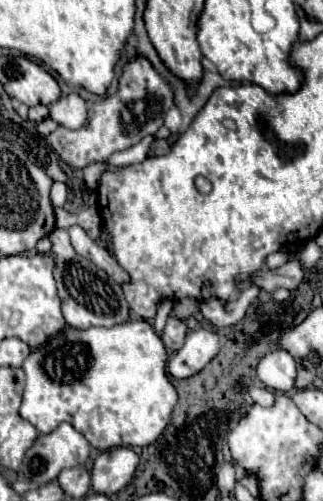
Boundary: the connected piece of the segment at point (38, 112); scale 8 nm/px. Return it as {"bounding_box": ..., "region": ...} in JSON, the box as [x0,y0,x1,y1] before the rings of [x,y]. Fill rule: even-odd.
{"bounding_box":[28,105,49,124],"region":[[[36,105],[29,107],[28,118],[36,124],[40,123],[41,121],[43,121],[43,119],[46,119],[48,116],[49,111],[47,106]]]}

